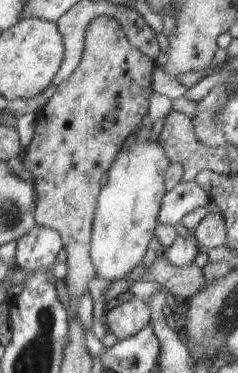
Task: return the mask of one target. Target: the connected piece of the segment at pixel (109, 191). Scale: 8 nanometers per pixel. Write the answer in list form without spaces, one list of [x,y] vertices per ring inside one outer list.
[[[134,140],[128,150],[122,148],[108,172],[108,183],[101,189],[91,239],[90,261],[99,278],[109,281],[126,279],[145,258],[149,243],[153,239],[157,226],[157,215],[165,194],[163,179],[165,171],[171,164],[156,142]]]

